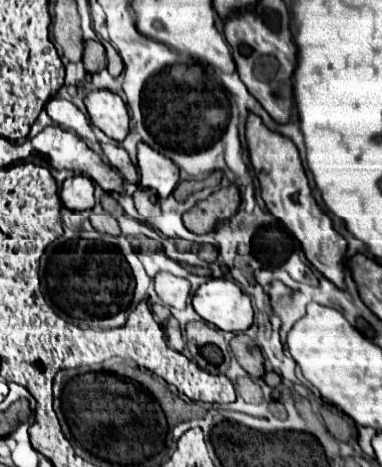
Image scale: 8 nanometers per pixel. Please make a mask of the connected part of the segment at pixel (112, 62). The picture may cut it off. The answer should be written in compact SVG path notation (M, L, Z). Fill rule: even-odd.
M99 39L99 41L103 43L103 47L107 51L107 69L109 69L109 73L119 75L123 71L123 61L121 61L119 53L109 45L109 41L105 41L105 39Z

